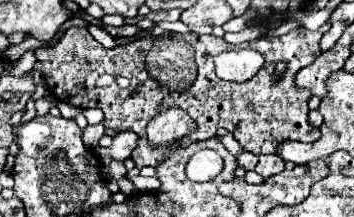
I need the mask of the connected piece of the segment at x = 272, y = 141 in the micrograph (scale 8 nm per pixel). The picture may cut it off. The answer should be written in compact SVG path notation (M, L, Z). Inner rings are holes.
M330 22L320 26L316 32L306 30L304 26L290 30L284 36L274 36L268 40L258 38L256 40L256 50L266 56L266 64L262 70L248 80L246 84L230 84L224 82L216 76L214 72L214 56L216 52L228 50L228 44L224 38L216 36L200 36L200 34L172 34L172 36L144 36L144 38L134 38L132 42L116 48L104 48L98 44L86 28L72 26L66 30L62 40L54 48L36 48L36 70L42 72L46 80L48 92L54 94L56 100L68 102L76 108L100 108L104 112L104 126L112 130L130 130L138 134L138 146L132 154L132 160L136 168L144 166L157 167L165 158L166 151L163 149L148 148L146 144L146 124L152 120L162 110L168 108L184 108L192 118L198 122L198 132L191 133L190 137L184 137L178 140L178 146L188 146L192 142L202 141L212 138L218 128L226 128L230 134L234 134L240 140L241 147L256 156L260 154L276 154L278 144L284 140L298 140L298 142L314 142L320 138L320 130L312 128L308 124L308 100L312 94L308 90L302 90L294 84L296 70L292 68L302 68L308 62L314 62L314 58L322 52L320 50L320 38L330 30ZM276 62L288 62L288 70L282 78L282 82L274 84L272 72Z

